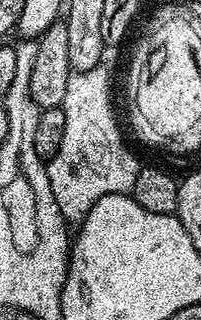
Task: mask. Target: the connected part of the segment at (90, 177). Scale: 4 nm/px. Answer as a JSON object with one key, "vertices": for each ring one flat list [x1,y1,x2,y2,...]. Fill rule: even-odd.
{"vertices":[[104,64,82,73,74,72,67,83,67,95,61,108,65,111,65,126,63,127,63,143,59,143,59,151,48,158,47,168,51,179,51,192,55,195,55,203,59,203,59,211,66,222,80,223,86,215,103,199,105,195,132,194,135,179,142,166,137,162,135,154,129,150,121,129,117,126,117,117,113,114,113,97,109,94,109,73]]}

